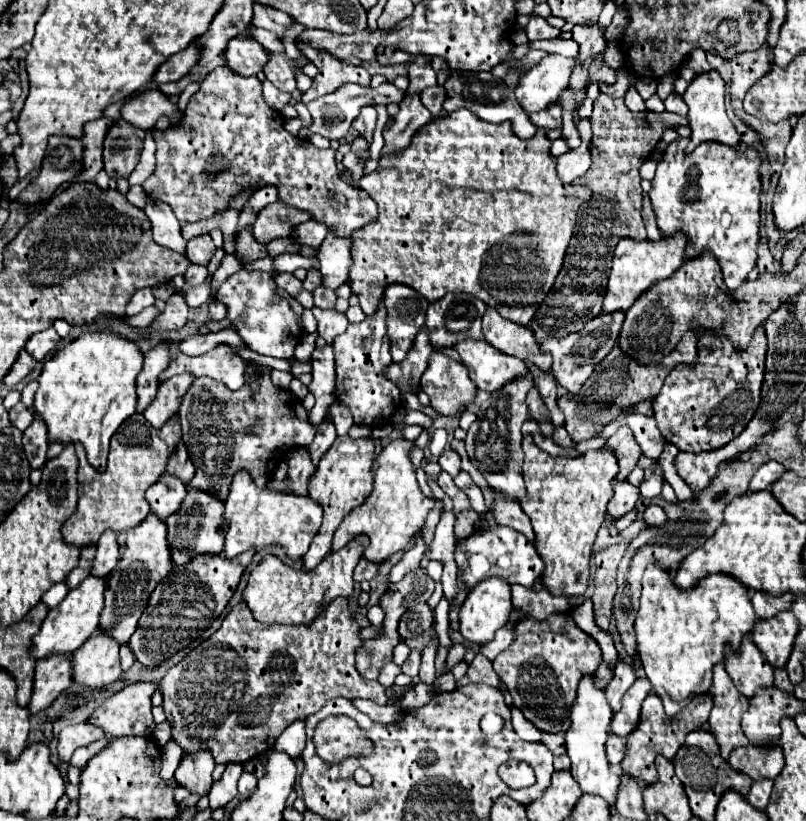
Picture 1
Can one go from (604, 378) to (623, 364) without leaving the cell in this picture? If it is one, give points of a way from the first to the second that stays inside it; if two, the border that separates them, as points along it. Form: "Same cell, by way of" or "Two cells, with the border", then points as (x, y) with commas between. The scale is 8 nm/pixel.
Same cell, by way of (615, 374)

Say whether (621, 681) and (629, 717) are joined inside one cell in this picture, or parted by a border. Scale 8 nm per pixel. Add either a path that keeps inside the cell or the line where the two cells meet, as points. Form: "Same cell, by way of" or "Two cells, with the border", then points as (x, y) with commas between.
Two cells, with the border (613, 716), (619, 713), (619, 710), (622, 708), (623, 696), (627, 693), (627, 690), (629, 690), (629, 688), (636, 682), (636, 680)

